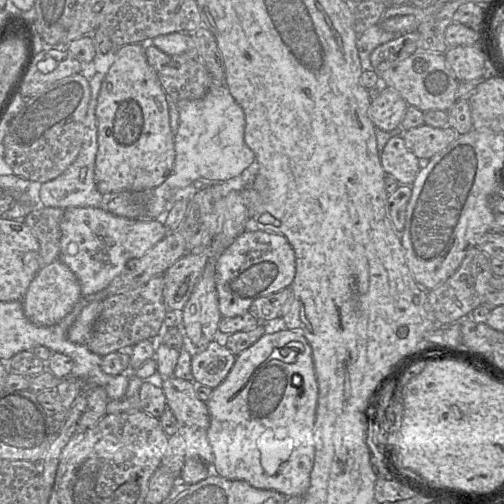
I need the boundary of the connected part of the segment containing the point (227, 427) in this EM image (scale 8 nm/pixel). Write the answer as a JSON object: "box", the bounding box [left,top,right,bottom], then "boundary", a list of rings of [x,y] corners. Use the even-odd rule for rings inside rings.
{"box":[206,329,317,498],"boundary":[[[288,329],[265,333],[236,356],[228,375],[206,402],[210,415],[207,435],[214,456],[212,472],[230,480],[245,481],[257,489],[275,491],[286,498],[304,494],[310,485],[315,458],[317,402],[312,349],[303,334]]]}

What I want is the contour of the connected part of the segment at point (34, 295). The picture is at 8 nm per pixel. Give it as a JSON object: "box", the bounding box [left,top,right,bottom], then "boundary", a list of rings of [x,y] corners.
{"box":[22,259,81,326],"boundary":[[[57,259],[41,267],[28,287],[22,305],[24,314],[30,322],[38,326],[53,326],[71,312],[81,297],[77,277],[67,265]]]}

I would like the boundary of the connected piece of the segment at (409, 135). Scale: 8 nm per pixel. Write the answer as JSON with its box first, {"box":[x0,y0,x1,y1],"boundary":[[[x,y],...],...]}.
{"box":[404,124,459,159],"boundary":[[[423,124],[404,132],[405,146],[418,159],[430,159],[444,150],[459,134],[452,127],[434,128]]]}

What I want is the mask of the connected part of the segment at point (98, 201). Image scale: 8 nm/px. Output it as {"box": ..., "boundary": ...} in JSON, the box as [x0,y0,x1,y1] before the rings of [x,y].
{"box":[40,73,112,209],"boundary":[[[96,73],[89,81],[91,96],[85,119],[85,135],[80,152],[76,159],[61,175],[41,185],[40,200],[43,206],[61,209],[73,207],[105,208],[107,206],[107,199],[112,197],[103,196],[98,191],[94,180],[95,160],[98,151],[96,105],[104,77],[105,74]]]}

